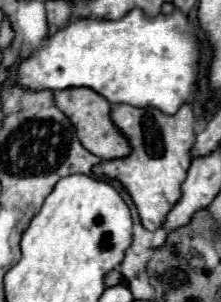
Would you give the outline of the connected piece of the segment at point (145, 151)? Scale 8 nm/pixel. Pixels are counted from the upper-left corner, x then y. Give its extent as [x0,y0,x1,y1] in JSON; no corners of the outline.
[94,103,194,231]

